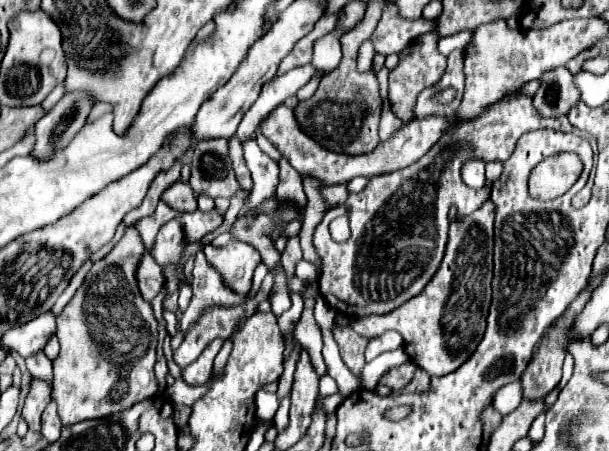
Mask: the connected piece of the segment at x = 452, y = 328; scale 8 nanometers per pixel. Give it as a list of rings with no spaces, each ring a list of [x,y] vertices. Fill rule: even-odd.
[[[486,201],[476,213],[468,215],[462,221],[454,221],[456,213],[450,215],[452,227],[450,227],[450,239],[446,247],[444,261],[440,269],[436,271],[436,277],[428,283],[428,289],[420,293],[420,297],[414,297],[412,301],[406,301],[398,309],[386,315],[368,315],[368,317],[358,317],[350,321],[350,327],[354,331],[360,331],[360,335],[372,339],[380,337],[384,331],[398,331],[404,337],[404,349],[410,355],[410,359],[416,359],[416,365],[424,369],[432,377],[442,377],[452,371],[456,371],[476,349],[480,343],[480,337],[484,335],[486,329],[486,317],[490,309],[490,299],[492,299],[492,227],[494,227],[494,205],[492,201]]]

